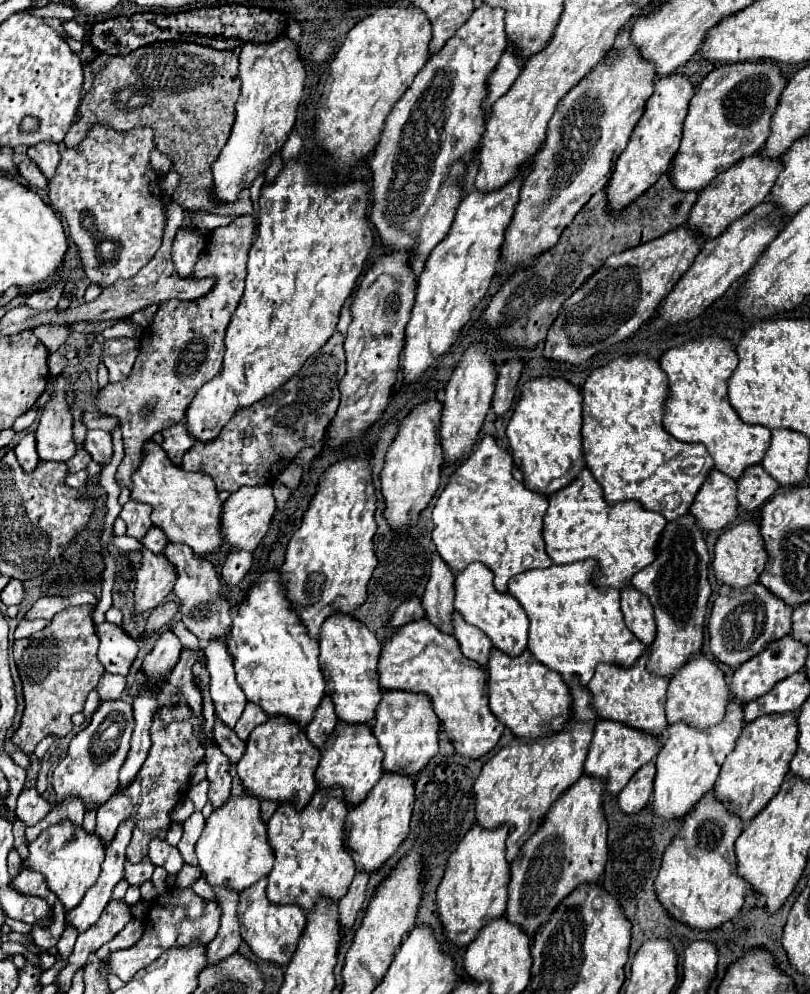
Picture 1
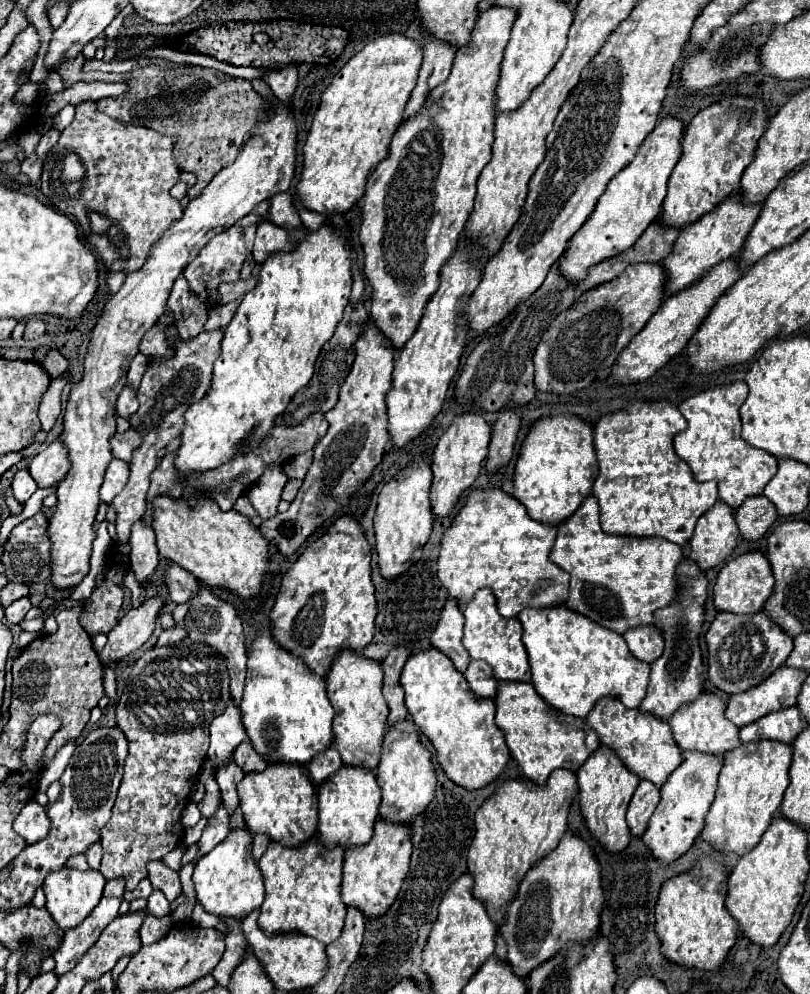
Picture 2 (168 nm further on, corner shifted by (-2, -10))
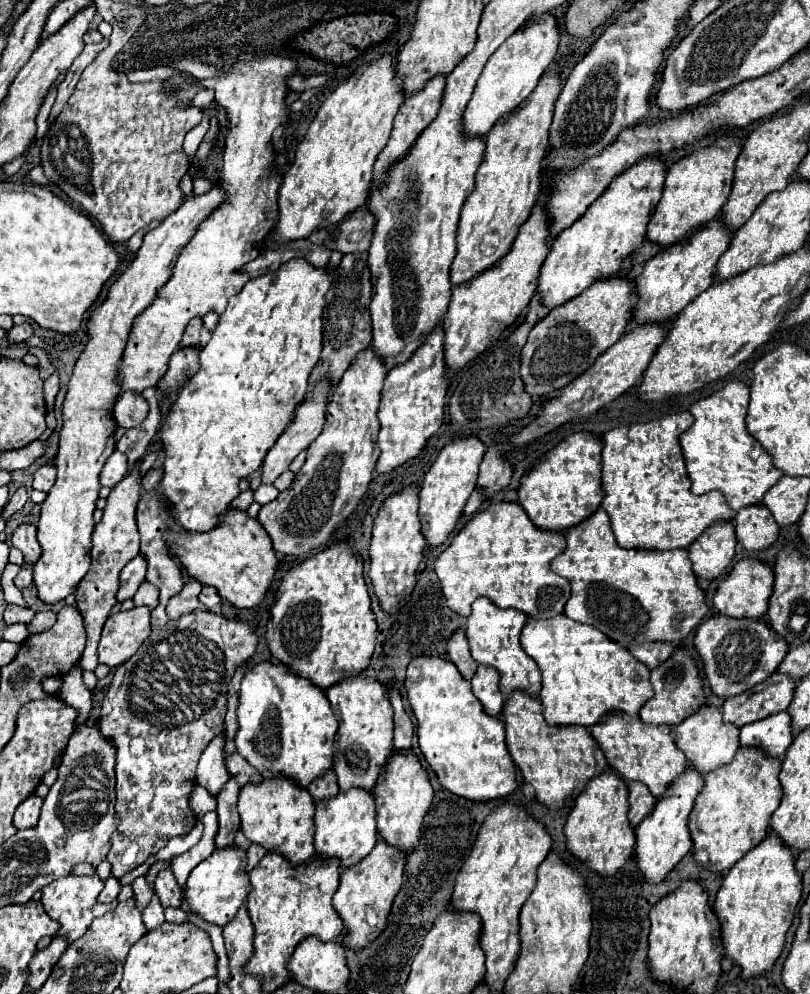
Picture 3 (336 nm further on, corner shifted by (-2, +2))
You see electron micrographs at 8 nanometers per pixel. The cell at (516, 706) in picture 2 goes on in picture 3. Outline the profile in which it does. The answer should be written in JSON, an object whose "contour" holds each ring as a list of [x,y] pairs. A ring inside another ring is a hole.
{"contour":[[[521,689],[511,693],[511,697],[505,701],[501,719],[505,719],[507,747],[515,765],[533,785],[537,799],[549,807],[563,807],[571,803],[585,789],[585,783],[599,775],[607,765],[605,753],[589,729],[571,725],[551,727],[543,719],[541,701],[523,693]]]}

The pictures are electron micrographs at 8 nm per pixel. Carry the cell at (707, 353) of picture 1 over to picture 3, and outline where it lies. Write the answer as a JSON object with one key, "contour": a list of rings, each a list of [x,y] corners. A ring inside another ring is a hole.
{"contour":[[[731,381],[723,389],[715,391],[707,399],[699,399],[689,407],[695,423],[681,435],[683,457],[687,465],[687,475],[691,479],[691,489],[695,495],[719,489],[733,511],[745,505],[761,503],[765,491],[777,483],[783,475],[773,465],[773,459],[765,449],[751,437],[745,427],[745,413],[749,401],[749,385],[743,381]]]}

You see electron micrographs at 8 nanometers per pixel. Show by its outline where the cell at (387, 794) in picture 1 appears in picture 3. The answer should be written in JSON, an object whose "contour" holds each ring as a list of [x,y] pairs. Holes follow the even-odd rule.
{"contour":[[[379,839],[373,851],[367,857],[363,857],[363,861],[351,865],[351,869],[341,871],[341,883],[333,897],[333,907],[345,923],[345,947],[363,949],[385,929],[391,903],[401,889],[405,861],[407,853],[403,853],[403,849],[395,849],[393,845],[387,845],[387,841]]]}

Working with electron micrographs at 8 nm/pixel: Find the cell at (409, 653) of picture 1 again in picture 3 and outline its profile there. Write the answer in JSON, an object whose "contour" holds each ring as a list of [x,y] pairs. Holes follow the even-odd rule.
{"contour":[[[433,655],[413,657],[407,667],[405,689],[409,695],[409,705],[417,717],[419,747],[445,789],[449,789],[451,793],[459,797],[467,797],[471,801],[487,801],[487,799],[505,797],[517,789],[515,763],[507,751],[503,721],[499,717],[485,713],[481,701],[473,695],[469,681],[463,679],[459,669],[449,659],[433,657]]]}

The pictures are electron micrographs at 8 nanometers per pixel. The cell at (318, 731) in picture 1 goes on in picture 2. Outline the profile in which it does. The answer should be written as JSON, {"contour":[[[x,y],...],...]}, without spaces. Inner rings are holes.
{"contour":[[[329,747],[325,753],[317,755],[309,765],[307,765],[307,773],[311,777],[313,785],[321,785],[325,781],[325,777],[329,777],[331,773],[335,773],[335,769],[339,769],[341,757],[335,751],[335,747]]]}

